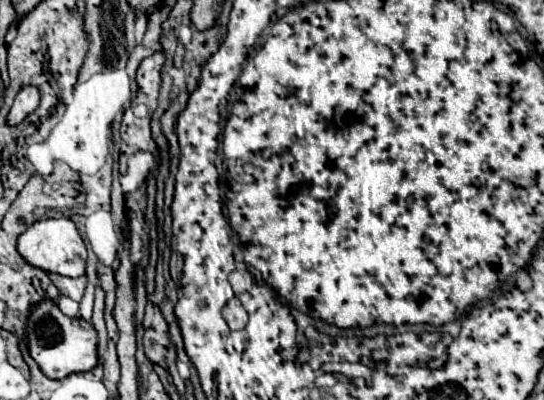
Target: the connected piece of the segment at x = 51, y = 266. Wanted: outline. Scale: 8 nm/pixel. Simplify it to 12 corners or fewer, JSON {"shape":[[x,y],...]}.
{"shape":[[67,217],[35,221],[21,257],[47,273],[85,275],[87,247]]}

